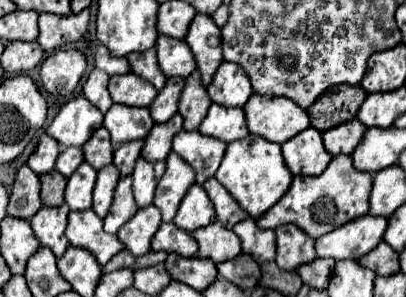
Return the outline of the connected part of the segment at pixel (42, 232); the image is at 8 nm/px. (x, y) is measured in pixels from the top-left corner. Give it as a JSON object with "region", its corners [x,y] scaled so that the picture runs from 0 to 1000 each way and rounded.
{"region":[[[101,697],[91,724],[76,737],[76,764],[86,798],[106,832],[121,832],[135,865],[150,865],[160,838],[170,832],[170,811],[160,798],[165,764],[165,724],[170,697]]]}

